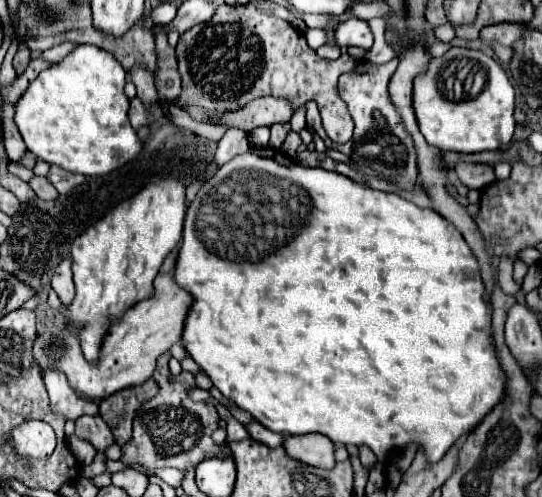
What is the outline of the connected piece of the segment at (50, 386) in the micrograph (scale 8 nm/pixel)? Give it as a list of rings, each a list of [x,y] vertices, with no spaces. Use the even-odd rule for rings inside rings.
[[[46,372],[44,384],[50,396],[50,406],[54,414],[64,416],[66,420],[76,420],[84,414],[98,414],[98,404],[86,398],[80,398],[68,382],[64,380],[64,374],[60,372]]]

